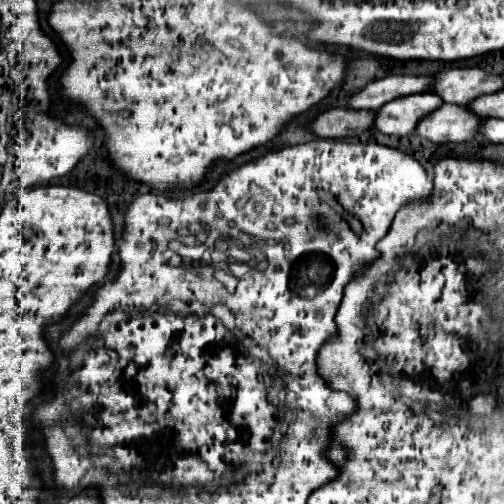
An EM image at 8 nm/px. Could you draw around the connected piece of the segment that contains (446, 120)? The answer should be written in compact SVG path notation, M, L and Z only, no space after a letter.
M444 103L418 123L416 135L434 143L472 141L478 135L476 125L480 125L480 121L486 121L486 117L480 117L466 107Z

